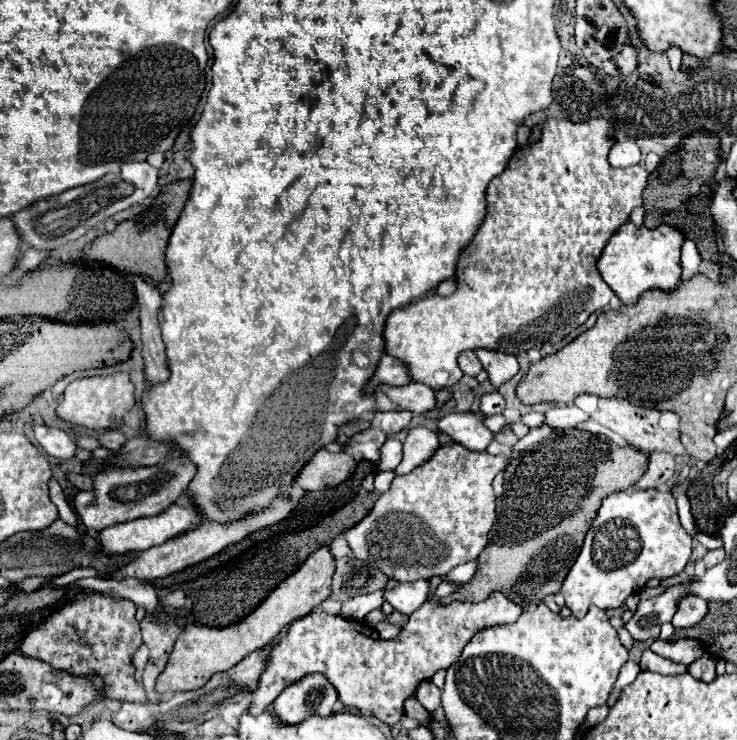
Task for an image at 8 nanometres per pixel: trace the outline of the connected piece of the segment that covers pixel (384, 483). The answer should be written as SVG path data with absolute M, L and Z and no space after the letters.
M376 472L376 478L374 478L376 492L386 492L390 488L390 482L392 480L394 480L394 474L392 472Z

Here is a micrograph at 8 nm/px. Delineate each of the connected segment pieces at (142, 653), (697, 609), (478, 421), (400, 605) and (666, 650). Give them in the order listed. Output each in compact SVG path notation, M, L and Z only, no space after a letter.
M142 644L142 646L132 654L132 666L136 668L136 674L140 674L140 672L144 670L146 662L148 662L148 648L144 648L144 644Z
M686 596L680 600L678 610L672 618L674 628L692 628L694 624L698 624L708 610L708 602L698 598L698 596Z
M462 412L462 414L448 414L440 418L438 430L446 432L454 442L464 444L472 452L484 452L492 442L494 434L482 424L482 412Z
M416 580L416 582L398 584L396 588L384 592L384 598L394 606L394 610L410 616L412 612L416 612L426 602L428 592L430 592L430 582L428 580Z
M682 638L682 640L674 640L674 642L654 640L650 650L662 658L680 662L684 666L690 666L694 660L704 656L704 648L702 648L700 640L696 640L696 638Z

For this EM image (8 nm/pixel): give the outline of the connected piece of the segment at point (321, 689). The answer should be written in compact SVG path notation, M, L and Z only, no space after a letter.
M310 674L284 688L274 700L272 710L282 724L300 724L314 714L330 716L336 698L336 690L322 674Z

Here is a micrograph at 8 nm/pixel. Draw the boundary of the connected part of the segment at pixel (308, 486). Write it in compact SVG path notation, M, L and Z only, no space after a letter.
M320 450L308 466L304 466L296 478L296 486L302 490L324 490L344 482L356 468L356 460L346 454L338 452L332 454L328 450Z

